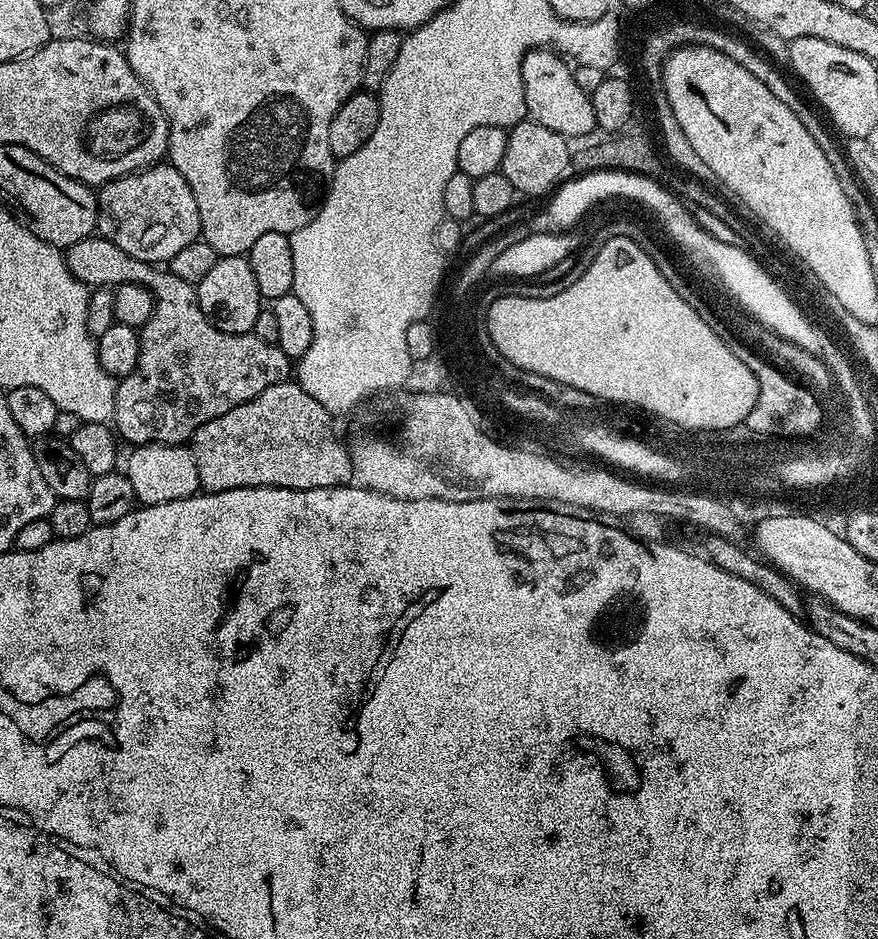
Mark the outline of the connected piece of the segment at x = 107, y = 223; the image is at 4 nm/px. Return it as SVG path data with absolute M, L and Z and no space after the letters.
M161 162L153 164L151 168L132 172L128 176L119 176L118 179L103 185L96 197L96 226L99 235L114 242L118 250L126 250L130 258L138 258L153 266L164 266L174 258L174 254L178 254L178 250L190 246L190 242L200 236L198 202L194 202L194 194L186 178L182 178L182 174L178 174L178 170L173 168L171 163Z

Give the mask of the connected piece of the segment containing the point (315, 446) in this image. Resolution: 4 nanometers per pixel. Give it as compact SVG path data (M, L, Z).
M291 379L283 380L281 384L270 386L266 390L262 390L262 394L258 394L250 402L242 402L238 406L234 406L234 410L222 414L222 418L214 418L210 422L206 422L206 426L202 426L193 434L190 447L194 454L194 462L198 466L198 478L200 479L200 487L204 492L225 492L226 490L238 490L239 488L289 488L290 490L322 490L323 488L342 488L353 483L352 475L352 458L347 447L340 445L340 440L336 437L336 428L332 425L334 416L327 412L326 407L322 406L317 399L312 398L310 394L302 388L298 382Z

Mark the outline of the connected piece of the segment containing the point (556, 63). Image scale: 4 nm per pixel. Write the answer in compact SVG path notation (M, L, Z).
M537 48L526 53L522 62L522 86L528 116L546 126L546 130L573 138L584 136L596 128L592 97L575 82L575 74L565 57L547 48Z

